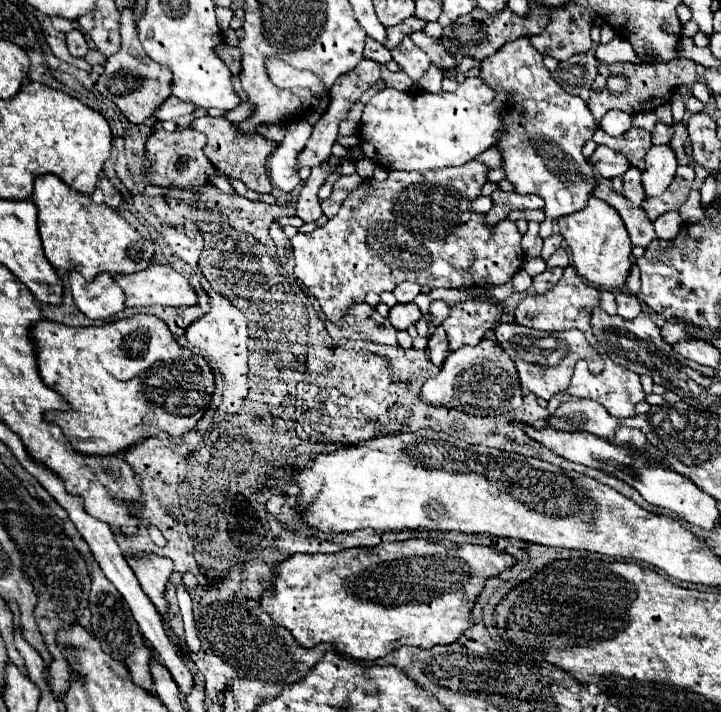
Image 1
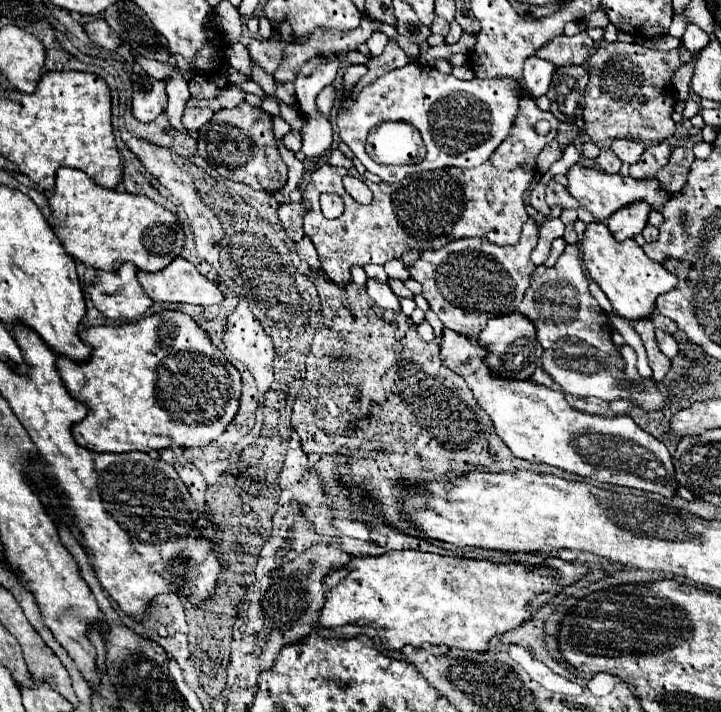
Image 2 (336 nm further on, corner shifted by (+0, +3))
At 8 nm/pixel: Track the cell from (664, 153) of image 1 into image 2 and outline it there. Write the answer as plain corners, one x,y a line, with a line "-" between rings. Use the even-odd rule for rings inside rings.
634,202
630,206
624,206
620,210
616,210
608,220
606,226
610,228
610,232
614,234
616,240
626,240
632,238
636,234
640,234
648,222
648,214
652,212
648,202

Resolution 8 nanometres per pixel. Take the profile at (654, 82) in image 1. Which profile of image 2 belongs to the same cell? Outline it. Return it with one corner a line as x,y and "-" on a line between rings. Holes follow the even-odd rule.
602,42
600,48
588,58
590,82
584,94
584,130
592,142
634,138
656,144
674,136
676,122
672,120
672,110
676,104
676,90
672,78
678,66
678,48
664,52
644,48
636,42

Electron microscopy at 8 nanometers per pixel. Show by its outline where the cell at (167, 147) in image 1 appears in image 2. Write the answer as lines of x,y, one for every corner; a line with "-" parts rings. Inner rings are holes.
186,108
182,114
182,124
188,132
196,132
212,118
212,114
214,112
210,108

